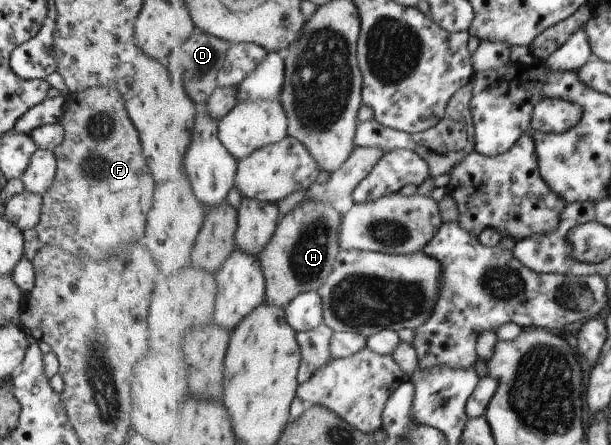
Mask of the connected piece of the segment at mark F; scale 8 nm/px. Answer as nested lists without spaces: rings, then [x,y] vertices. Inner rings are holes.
[[[106,87],[87,88],[82,92],[72,94],[72,96],[67,95],[64,97],[64,101],[66,105],[65,110],[58,118],[58,122],[63,128],[63,137],[60,144],[57,144],[54,150],[52,150],[55,156],[54,180],[46,189],[46,192],[41,194],[40,216],[38,222],[33,227],[35,228],[40,244],[56,244],[59,247],[62,246],[62,248],[68,249],[68,252],[74,252],[74,254],[76,254],[76,252],[80,251],[83,255],[96,260],[109,257],[110,255],[117,255],[120,250],[124,250],[122,246],[126,246],[130,240],[138,240],[138,238],[142,236],[144,218],[146,218],[146,212],[148,212],[150,202],[152,202],[153,176],[150,174],[148,166],[146,166],[146,160],[144,160],[144,156],[142,156],[136,130],[134,130],[134,126],[130,124],[130,120],[128,120],[128,116],[126,116],[127,112],[124,108],[122,97],[119,95],[119,91]]]

